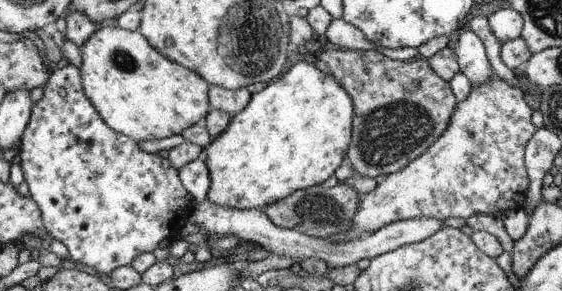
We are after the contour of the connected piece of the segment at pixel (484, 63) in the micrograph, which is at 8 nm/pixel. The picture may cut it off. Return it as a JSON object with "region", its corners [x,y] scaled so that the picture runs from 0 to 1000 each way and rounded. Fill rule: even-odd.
{"region":[[[826,93],[806,127],[804,165],[819,227],[819,244],[840,282],[858,285],[881,265],[867,199],[867,165],[838,96]]]}

